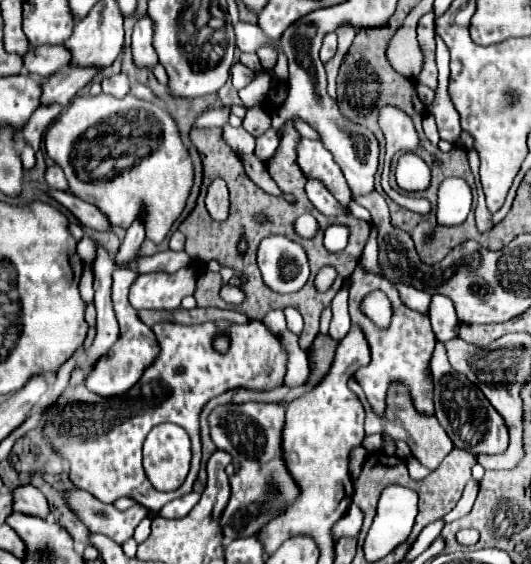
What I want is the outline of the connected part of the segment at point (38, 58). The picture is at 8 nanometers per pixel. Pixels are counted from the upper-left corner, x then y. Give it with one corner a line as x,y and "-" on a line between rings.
37,46
23,56
23,68
31,76
45,78
69,64
69,52
65,46

